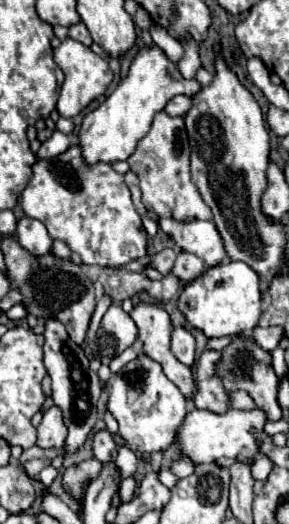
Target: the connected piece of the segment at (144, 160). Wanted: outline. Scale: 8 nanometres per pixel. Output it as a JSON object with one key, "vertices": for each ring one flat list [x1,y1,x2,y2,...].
{"vertices":[[164,111,156,113,152,129,128,157,128,165,140,179,142,203,148,211,176,221,212,219,212,211,202,201,196,185,190,181,190,145,182,117,168,117]]}

